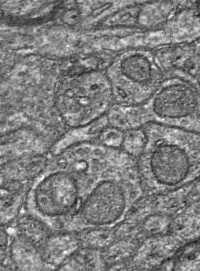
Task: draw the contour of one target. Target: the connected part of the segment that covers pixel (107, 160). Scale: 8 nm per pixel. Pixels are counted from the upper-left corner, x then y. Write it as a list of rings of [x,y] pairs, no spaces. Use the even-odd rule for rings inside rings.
[[[99,141],[82,142],[67,148],[59,156],[49,156],[43,171],[29,182],[23,213],[41,222],[50,234],[115,230],[127,221],[127,215],[132,206],[145,195],[137,159],[122,148],[107,147]]]

